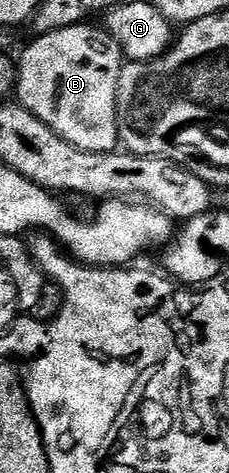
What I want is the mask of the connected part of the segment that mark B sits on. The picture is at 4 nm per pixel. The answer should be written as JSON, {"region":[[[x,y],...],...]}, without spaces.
{"region":[[[80,24],[54,30],[48,34],[32,37],[32,42],[17,58],[18,101],[33,116],[37,116],[46,126],[53,128],[57,136],[69,140],[82,150],[110,154],[120,145],[119,122],[115,119],[115,101],[119,77],[125,65],[123,50],[108,34],[106,29],[94,30],[91,24]]]}

